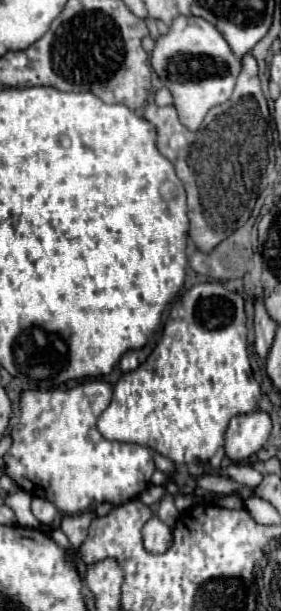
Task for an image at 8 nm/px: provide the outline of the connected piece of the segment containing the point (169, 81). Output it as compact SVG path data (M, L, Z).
M176 16L168 32L158 36L154 42L150 62L162 86L172 92L180 122L190 130L198 130L208 110L232 96L236 78L240 74L240 58L234 56L222 32L200 16Z

